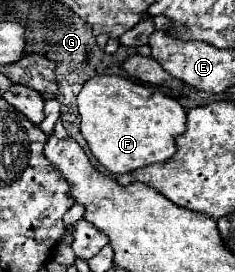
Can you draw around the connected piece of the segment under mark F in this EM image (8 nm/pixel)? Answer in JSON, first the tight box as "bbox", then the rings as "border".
{"bbox":[76,76,186,174],"border":[[[96,76],[82,86],[76,102],[86,144],[92,156],[112,174],[168,160],[176,152],[174,136],[186,130],[186,112],[178,100],[130,78]]]}

